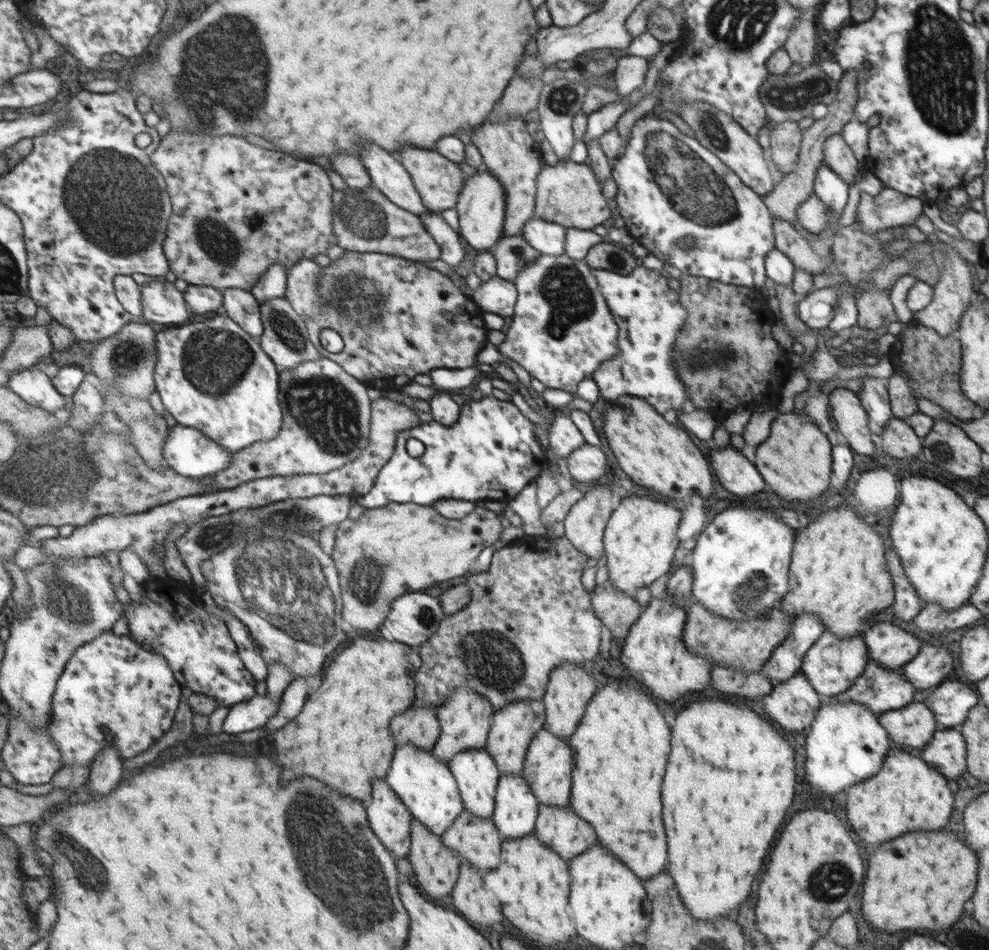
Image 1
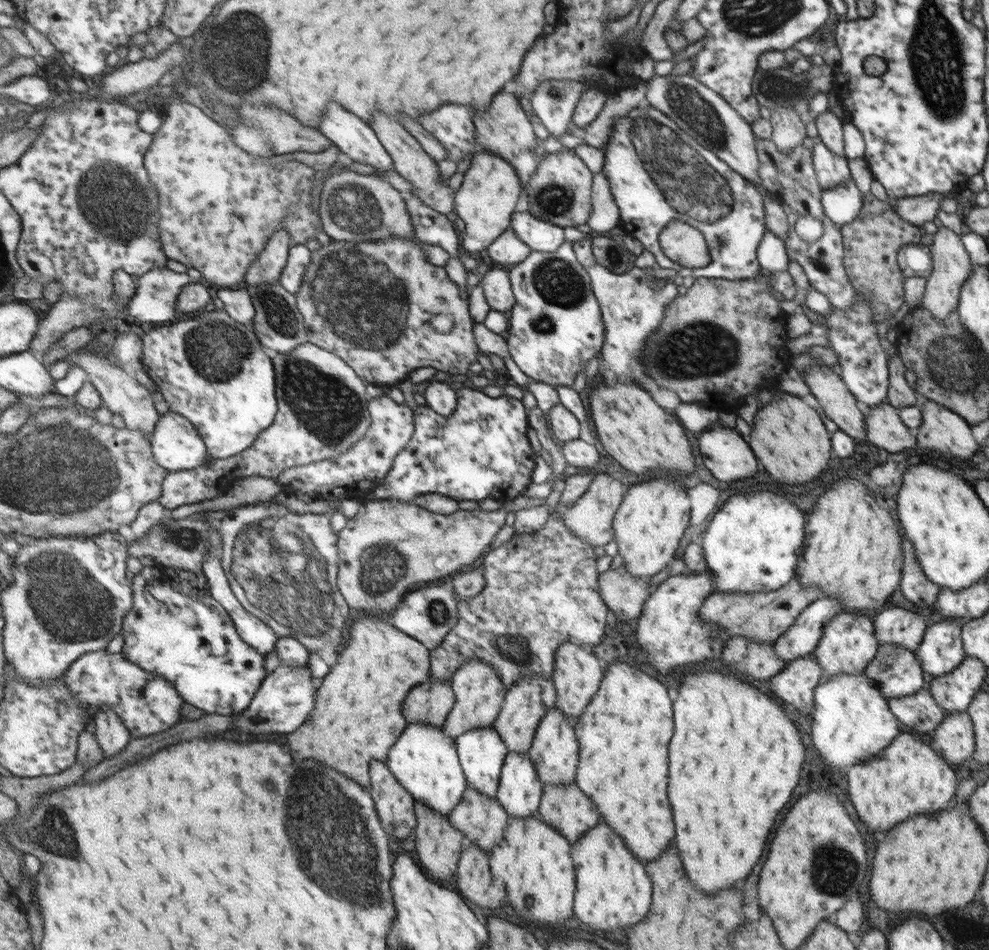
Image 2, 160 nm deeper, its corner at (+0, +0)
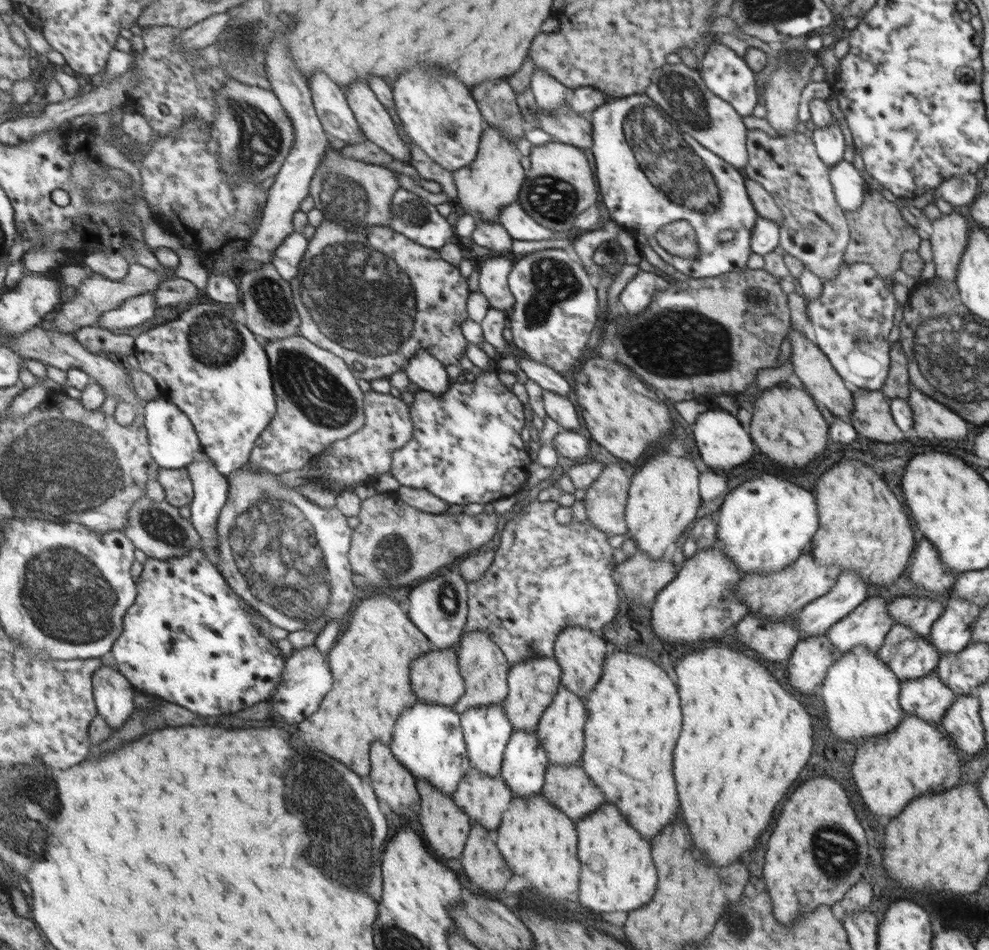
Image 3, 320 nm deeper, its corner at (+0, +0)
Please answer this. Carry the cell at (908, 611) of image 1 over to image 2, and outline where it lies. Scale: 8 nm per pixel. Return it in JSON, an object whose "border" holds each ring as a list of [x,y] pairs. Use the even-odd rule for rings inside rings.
{"border":[[[909,540],[903,544],[903,552],[904,567],[902,584],[900,584],[901,594],[915,606],[931,605],[936,601],[936,596],[941,588],[937,584],[933,584],[923,574]]]}

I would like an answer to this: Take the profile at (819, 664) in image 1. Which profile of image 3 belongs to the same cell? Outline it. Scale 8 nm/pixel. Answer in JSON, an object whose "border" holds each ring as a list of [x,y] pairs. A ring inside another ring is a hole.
{"border":[[[870,596],[859,607],[838,620],[825,633],[832,644],[833,657],[845,654],[855,645],[876,651],[894,623],[889,618],[889,599]]]}

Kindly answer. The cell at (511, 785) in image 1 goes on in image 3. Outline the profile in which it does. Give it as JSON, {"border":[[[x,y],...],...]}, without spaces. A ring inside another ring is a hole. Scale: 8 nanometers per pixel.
{"border":[[[513,731],[500,771],[513,797],[530,797],[542,790],[547,759],[543,744],[534,732]]]}

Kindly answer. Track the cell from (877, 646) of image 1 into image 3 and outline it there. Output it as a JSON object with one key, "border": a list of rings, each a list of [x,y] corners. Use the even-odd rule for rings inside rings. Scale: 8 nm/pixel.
{"border":[[[900,596],[888,603],[889,618],[913,629],[922,637],[930,633],[933,622],[939,618],[942,607],[929,597]]]}

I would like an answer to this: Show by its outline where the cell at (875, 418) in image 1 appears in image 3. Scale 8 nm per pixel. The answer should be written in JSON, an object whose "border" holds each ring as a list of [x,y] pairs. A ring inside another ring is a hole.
{"border":[[[839,263],[832,279],[821,280],[818,297],[805,298],[807,317],[818,350],[852,389],[879,391],[887,374],[887,336],[893,324],[895,298],[891,288],[867,263]]]}

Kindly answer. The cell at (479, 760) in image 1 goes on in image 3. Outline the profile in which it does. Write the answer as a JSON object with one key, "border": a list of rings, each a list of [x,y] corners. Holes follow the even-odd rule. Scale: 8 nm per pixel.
{"border":[[[502,703],[484,707],[469,707],[458,717],[470,765],[487,776],[499,775],[502,759],[505,757],[506,744],[513,734],[513,728],[508,716],[504,713]]]}

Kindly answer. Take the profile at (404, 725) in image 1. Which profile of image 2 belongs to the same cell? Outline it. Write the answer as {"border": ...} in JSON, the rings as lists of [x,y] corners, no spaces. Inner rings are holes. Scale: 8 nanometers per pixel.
{"border":[[[429,679],[410,688],[403,706],[404,719],[407,725],[424,722],[441,727],[455,700],[449,680],[431,682]]]}

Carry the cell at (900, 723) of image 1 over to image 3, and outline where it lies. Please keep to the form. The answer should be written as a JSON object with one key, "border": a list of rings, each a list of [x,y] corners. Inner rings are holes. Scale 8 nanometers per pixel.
{"border":[[[936,670],[921,678],[901,682],[900,707],[904,714],[937,723],[954,702],[954,692],[941,680]]]}

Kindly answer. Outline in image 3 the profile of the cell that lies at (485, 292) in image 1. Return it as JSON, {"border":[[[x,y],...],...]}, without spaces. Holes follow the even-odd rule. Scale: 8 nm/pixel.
{"border":[[[497,254],[484,257],[479,263],[478,291],[487,299],[491,309],[503,311],[513,306],[514,296],[507,282],[512,263],[510,255]]]}

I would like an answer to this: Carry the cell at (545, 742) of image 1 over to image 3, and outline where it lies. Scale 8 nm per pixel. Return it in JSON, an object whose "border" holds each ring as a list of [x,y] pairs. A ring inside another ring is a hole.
{"border":[[[558,686],[551,702],[539,717],[534,733],[543,744],[544,751],[552,765],[579,765],[579,756],[583,752],[583,724],[585,710],[579,697],[564,686]]]}

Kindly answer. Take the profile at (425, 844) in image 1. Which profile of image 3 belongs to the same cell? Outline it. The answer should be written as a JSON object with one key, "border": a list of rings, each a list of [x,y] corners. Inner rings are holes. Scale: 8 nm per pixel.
{"border":[[[419,779],[417,787],[421,796],[421,807],[416,821],[421,827],[421,834],[433,854],[442,856],[451,862],[453,858],[459,856],[463,847],[466,847],[470,817],[463,812],[459,804],[455,804],[453,798],[440,793],[431,783]]]}

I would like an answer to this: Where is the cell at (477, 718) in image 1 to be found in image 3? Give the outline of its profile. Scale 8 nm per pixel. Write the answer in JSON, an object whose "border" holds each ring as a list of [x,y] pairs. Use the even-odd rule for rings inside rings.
{"border":[[[477,629],[462,633],[456,649],[459,673],[465,681],[465,694],[452,706],[458,716],[469,707],[484,707],[501,703],[506,698],[509,690],[506,676],[509,674],[511,665],[502,650],[490,639],[485,631]]]}

